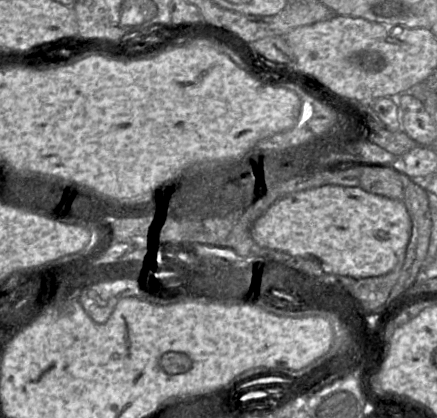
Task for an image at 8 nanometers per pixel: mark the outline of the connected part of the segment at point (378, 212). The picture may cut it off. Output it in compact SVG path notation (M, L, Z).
M323 185L279 199L253 223L251 237L262 248L316 260L332 275L366 278L385 275L404 259L411 230L412 220L402 201L369 193L359 187Z

